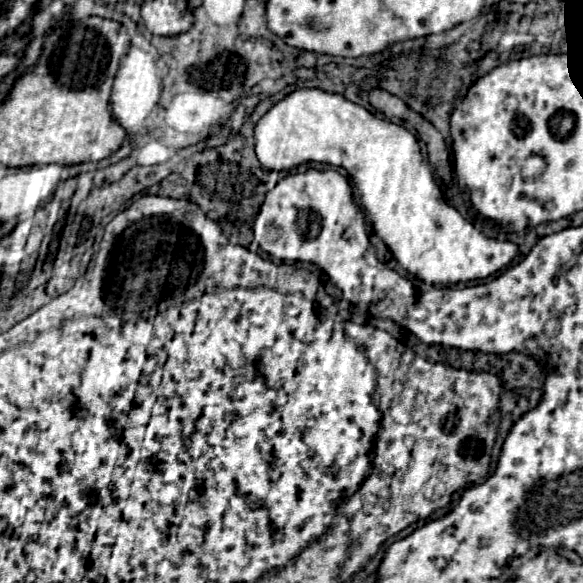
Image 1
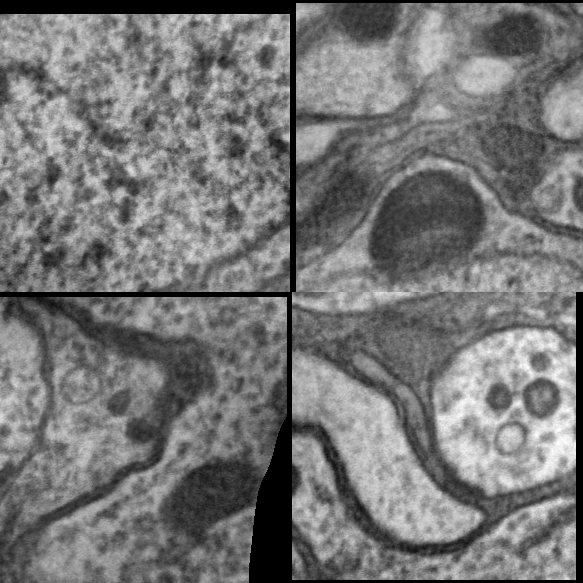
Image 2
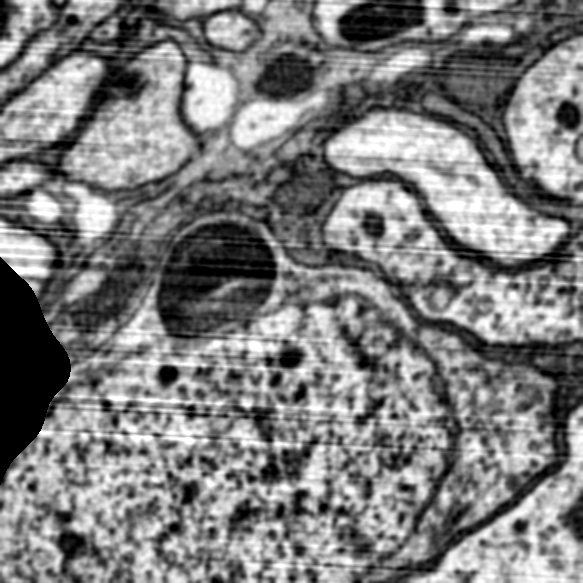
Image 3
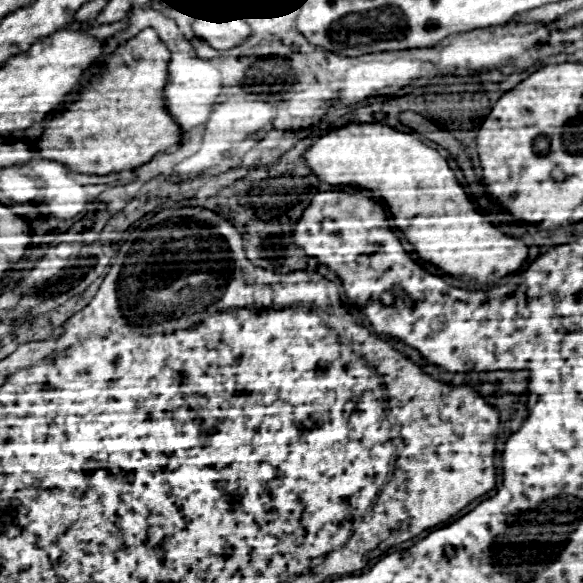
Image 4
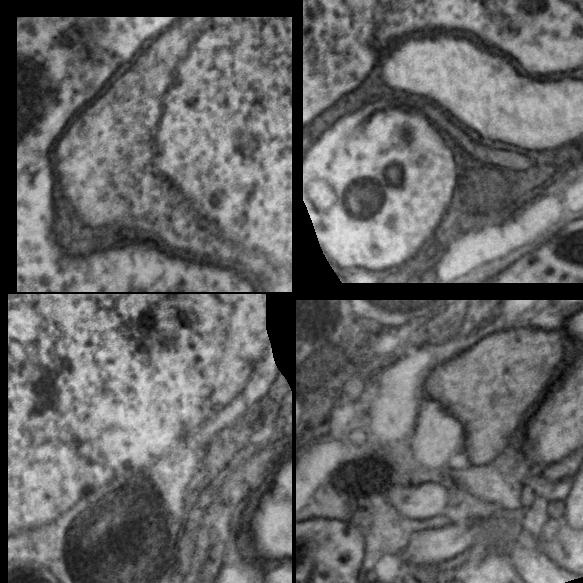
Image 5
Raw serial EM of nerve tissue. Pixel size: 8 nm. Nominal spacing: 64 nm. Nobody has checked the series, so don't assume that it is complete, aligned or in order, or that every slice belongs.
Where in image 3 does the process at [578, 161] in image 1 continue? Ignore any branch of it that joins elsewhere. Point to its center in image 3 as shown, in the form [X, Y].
[555, 102]

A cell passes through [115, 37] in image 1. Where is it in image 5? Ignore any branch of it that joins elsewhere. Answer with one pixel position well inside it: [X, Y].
[488, 387]

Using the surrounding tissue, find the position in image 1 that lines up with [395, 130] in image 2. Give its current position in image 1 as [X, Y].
[114, 174]

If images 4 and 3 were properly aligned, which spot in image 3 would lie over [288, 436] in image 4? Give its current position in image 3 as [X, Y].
[345, 433]

